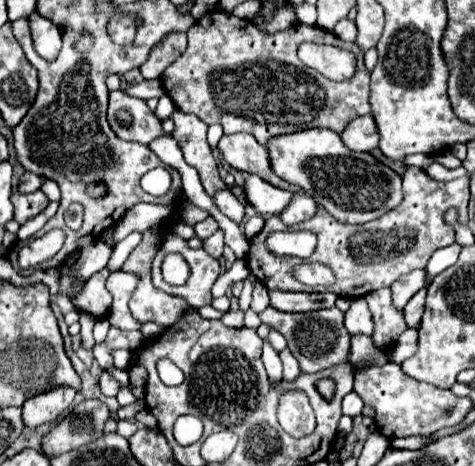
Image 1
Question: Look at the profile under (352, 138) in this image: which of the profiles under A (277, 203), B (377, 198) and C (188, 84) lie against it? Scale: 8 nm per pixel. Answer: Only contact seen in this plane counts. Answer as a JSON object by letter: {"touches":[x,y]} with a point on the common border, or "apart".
{"A":"apart","B":{"touches":[350,148]},"C":{"touches":[354,118]}}

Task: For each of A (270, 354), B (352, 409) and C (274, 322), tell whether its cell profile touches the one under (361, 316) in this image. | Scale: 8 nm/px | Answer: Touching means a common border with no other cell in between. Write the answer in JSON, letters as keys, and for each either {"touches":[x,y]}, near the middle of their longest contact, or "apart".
{"A":"apart","B":"apart","C":{"touches":[344,325]}}

